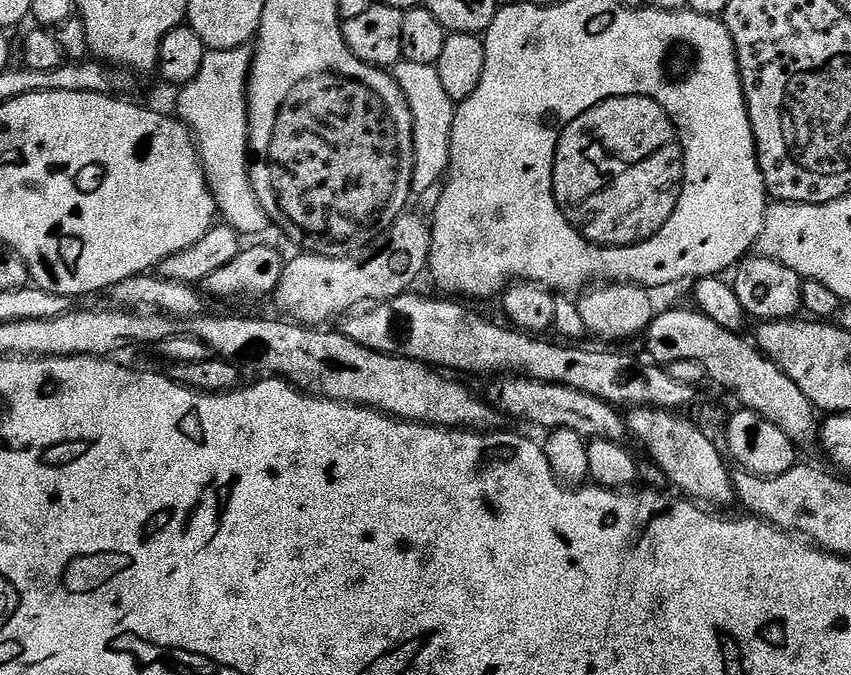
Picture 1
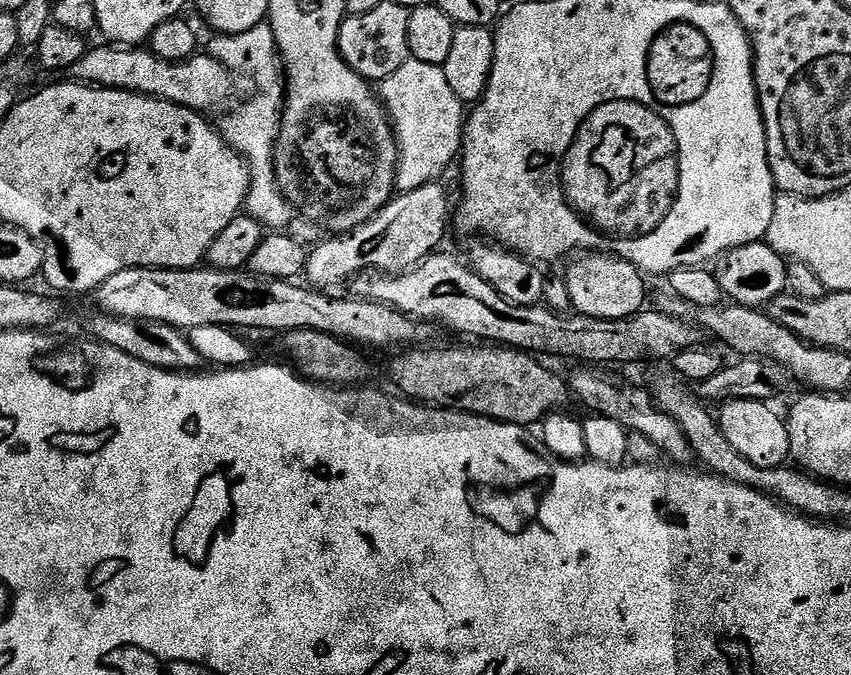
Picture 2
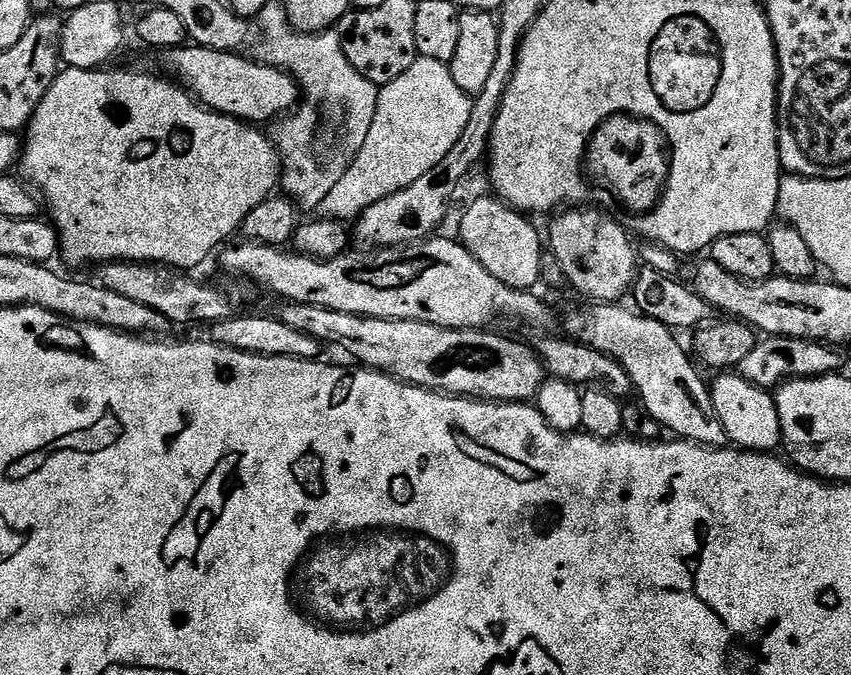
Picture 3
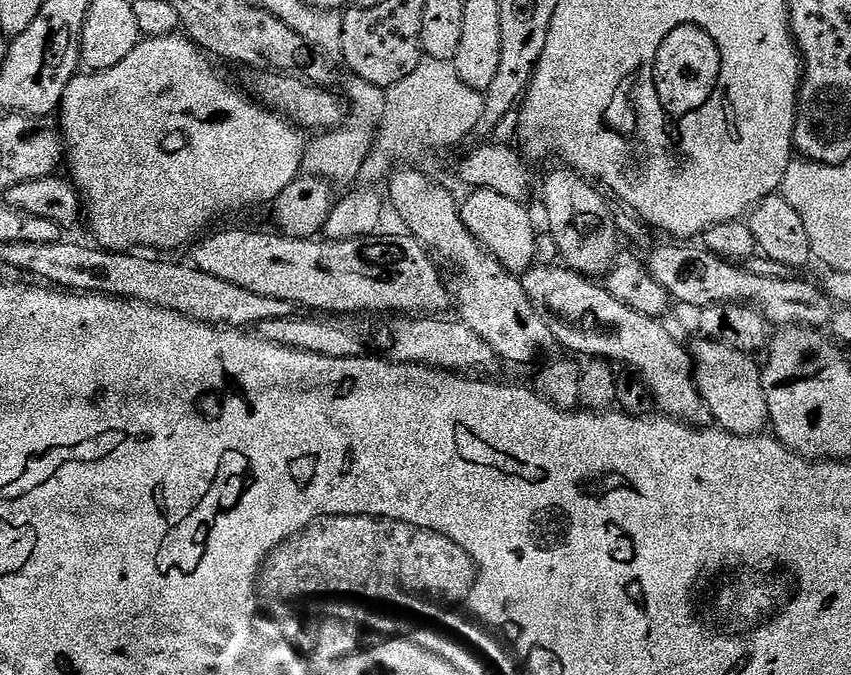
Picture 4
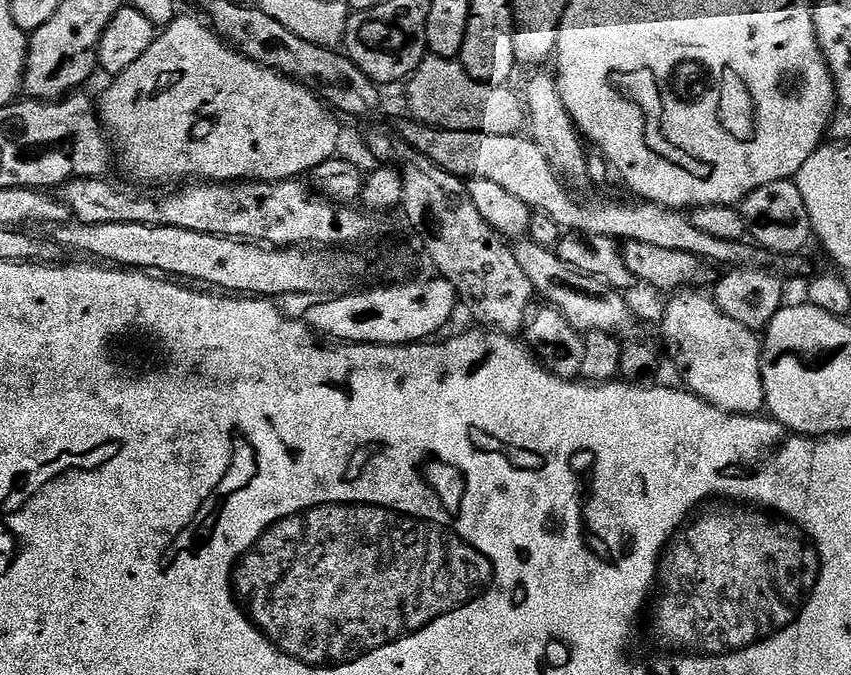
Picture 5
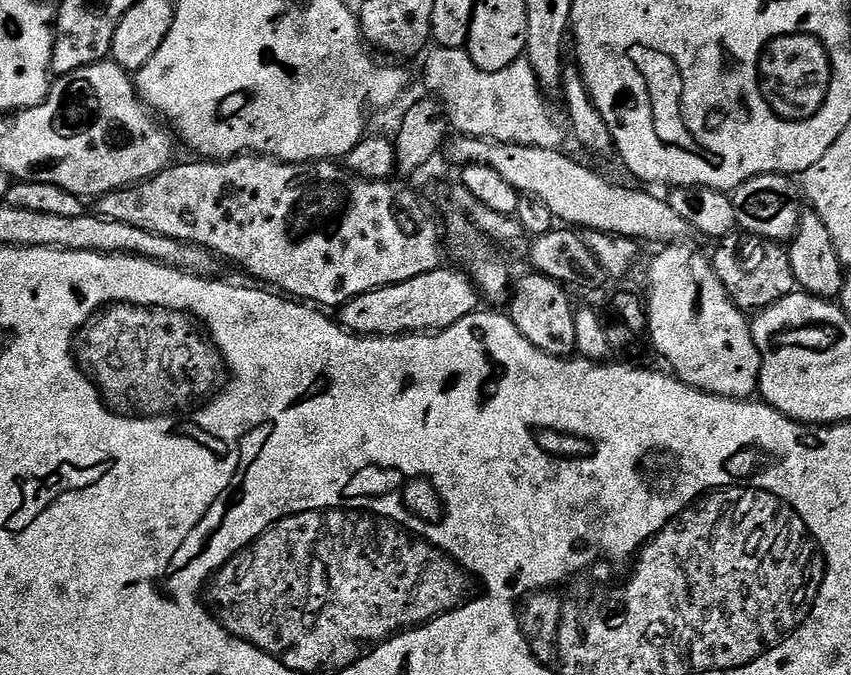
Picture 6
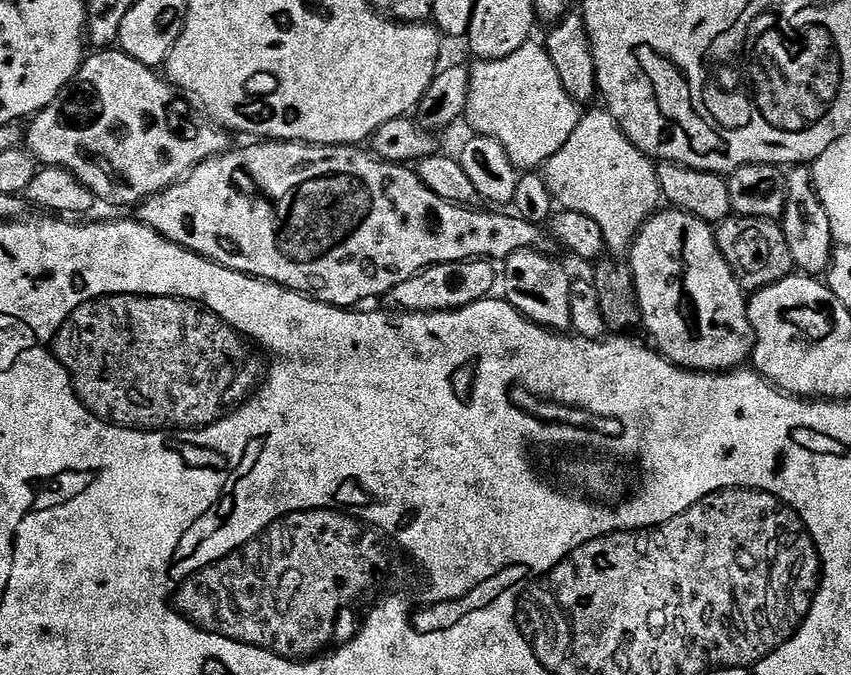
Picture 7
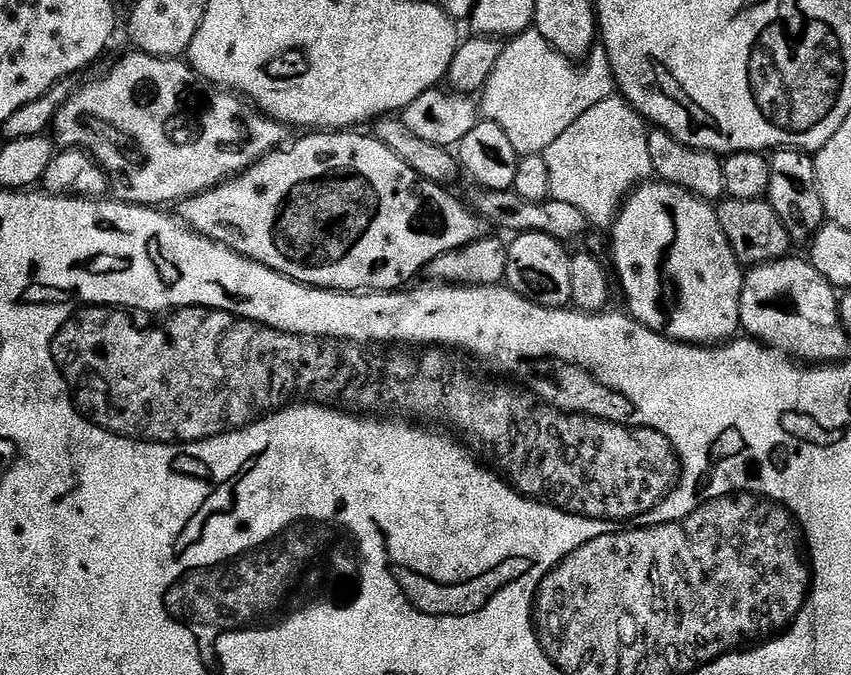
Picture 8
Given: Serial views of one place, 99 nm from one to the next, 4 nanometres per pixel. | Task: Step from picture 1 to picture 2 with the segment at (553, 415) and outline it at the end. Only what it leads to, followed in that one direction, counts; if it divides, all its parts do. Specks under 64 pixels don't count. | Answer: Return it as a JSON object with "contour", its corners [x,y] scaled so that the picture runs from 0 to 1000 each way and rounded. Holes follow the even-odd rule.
{"contour":[[[484,513],[478,519],[471,520],[461,533],[461,563],[471,575],[474,585],[485,596],[497,596],[499,600],[512,600],[518,604],[535,607],[538,610],[552,610],[557,616],[575,616],[577,622],[589,622],[591,628],[610,628],[612,631],[633,630],[640,616],[649,615],[650,610],[662,606],[663,597],[670,593],[670,575],[663,563],[653,551],[647,551],[639,538],[629,526],[612,521],[610,516],[599,516],[596,513],[559,513],[564,516],[498,516],[503,513]]]}

